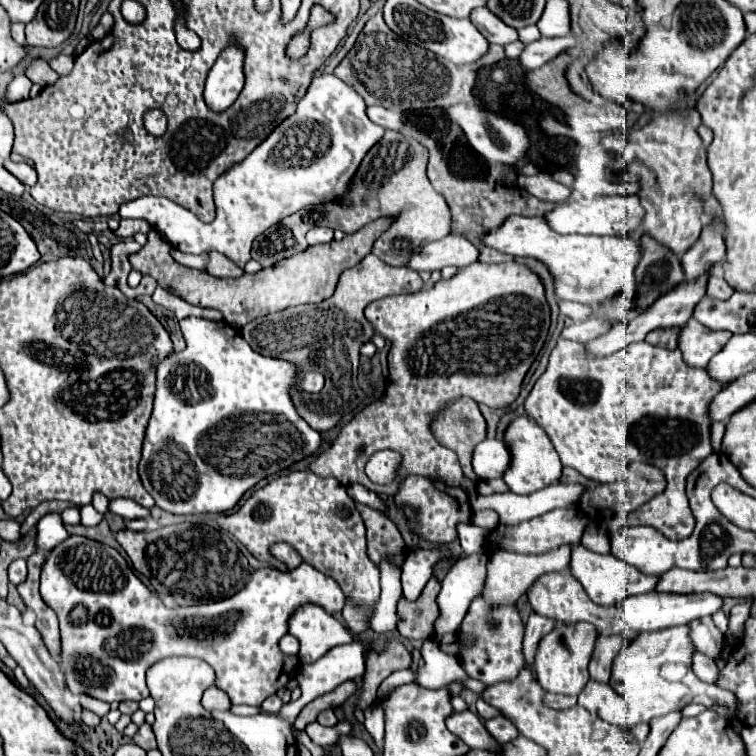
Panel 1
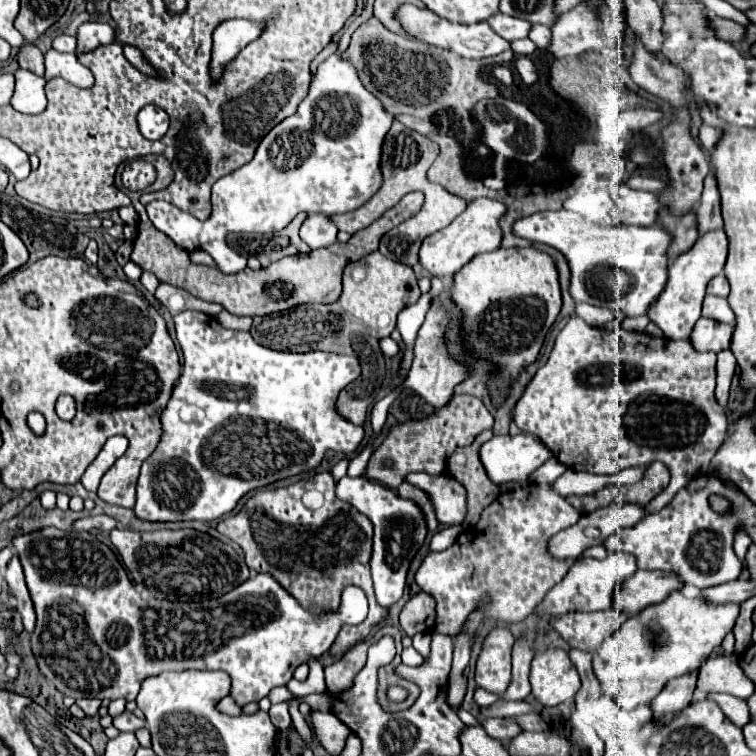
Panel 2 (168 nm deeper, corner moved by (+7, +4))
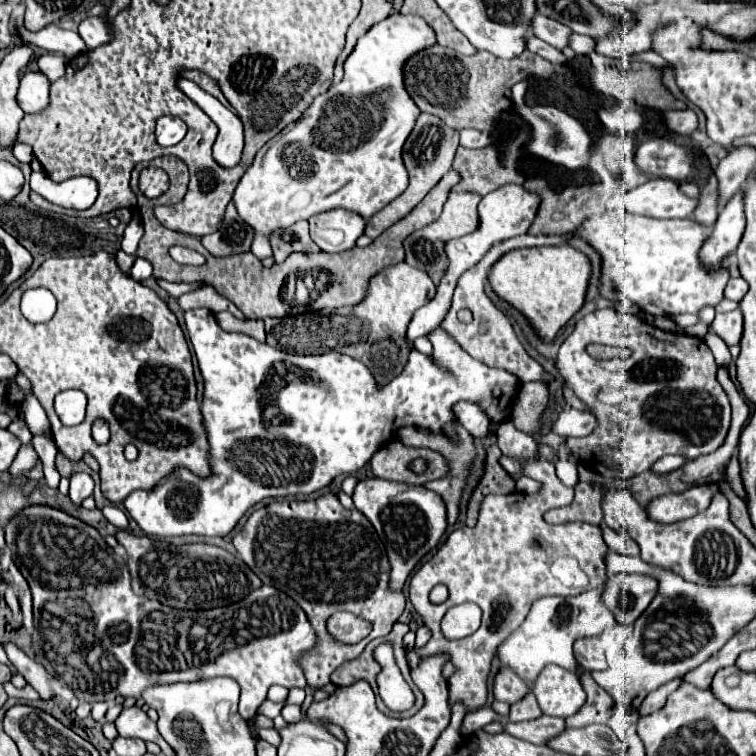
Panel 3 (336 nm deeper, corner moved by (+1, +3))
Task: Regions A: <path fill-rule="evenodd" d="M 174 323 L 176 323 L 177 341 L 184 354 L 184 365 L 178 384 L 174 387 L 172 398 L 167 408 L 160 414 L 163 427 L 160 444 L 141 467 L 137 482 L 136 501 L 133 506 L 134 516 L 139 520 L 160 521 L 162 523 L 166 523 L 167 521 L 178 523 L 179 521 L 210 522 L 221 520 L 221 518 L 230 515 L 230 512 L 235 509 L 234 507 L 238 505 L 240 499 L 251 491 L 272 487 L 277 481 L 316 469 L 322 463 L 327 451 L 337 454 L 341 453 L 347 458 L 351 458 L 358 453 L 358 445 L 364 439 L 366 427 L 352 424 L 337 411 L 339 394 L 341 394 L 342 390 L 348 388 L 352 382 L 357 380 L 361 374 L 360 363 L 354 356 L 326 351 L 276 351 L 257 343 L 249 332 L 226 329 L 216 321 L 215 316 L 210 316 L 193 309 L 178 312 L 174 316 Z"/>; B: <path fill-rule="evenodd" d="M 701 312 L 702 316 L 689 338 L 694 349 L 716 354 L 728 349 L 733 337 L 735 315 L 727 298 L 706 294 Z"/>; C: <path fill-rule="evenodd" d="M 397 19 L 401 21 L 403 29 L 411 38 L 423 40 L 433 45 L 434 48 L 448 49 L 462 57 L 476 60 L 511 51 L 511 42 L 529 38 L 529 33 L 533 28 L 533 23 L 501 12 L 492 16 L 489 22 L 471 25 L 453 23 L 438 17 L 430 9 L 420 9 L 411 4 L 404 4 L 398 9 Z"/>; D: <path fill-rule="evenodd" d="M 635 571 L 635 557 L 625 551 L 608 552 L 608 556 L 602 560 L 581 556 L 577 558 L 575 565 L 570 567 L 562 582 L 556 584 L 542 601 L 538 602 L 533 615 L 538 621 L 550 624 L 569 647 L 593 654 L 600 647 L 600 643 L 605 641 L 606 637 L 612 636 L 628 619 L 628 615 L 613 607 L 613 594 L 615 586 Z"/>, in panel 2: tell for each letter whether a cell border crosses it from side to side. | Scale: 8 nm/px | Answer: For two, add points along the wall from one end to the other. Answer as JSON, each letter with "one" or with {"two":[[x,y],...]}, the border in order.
{"A":"one","B":{"two":[[700,316],[728,322],[732,325]]},"C":{"two":[[489,22],[492,28],[510,42]]},"D":{"two":[[612,606],[600,611],[571,611],[561,615],[550,624]]}}

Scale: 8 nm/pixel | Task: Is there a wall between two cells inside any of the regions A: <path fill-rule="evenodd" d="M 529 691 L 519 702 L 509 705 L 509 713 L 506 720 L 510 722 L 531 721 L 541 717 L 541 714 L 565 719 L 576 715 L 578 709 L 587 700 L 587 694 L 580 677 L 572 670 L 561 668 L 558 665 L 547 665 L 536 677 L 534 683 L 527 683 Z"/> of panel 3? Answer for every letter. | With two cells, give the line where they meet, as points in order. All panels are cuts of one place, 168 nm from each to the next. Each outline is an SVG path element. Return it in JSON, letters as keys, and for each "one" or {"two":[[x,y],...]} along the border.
{"A":{"two":[[533,683],[532,691],[542,713]]}}

